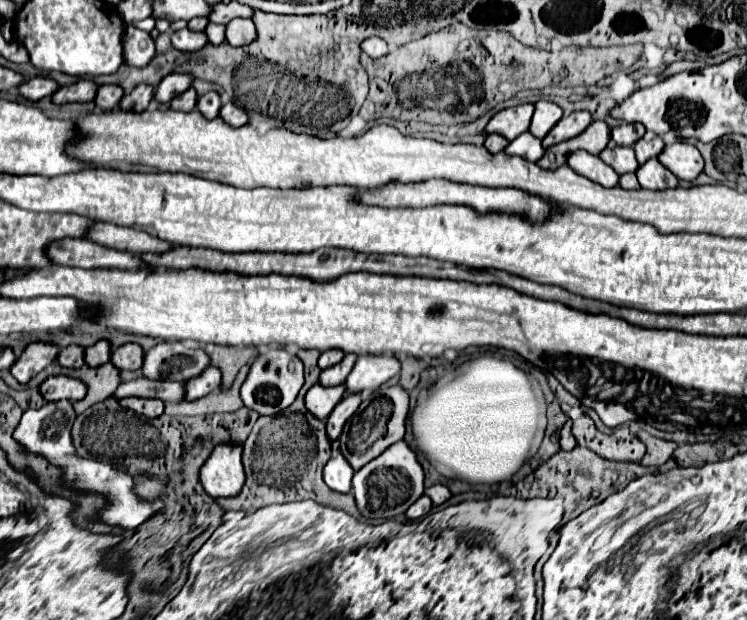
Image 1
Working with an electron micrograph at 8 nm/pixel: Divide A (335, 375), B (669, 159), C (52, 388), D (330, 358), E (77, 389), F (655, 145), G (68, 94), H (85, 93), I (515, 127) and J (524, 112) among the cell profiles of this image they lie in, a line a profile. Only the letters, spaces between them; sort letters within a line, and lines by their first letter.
A
B
C E
D
F
G H
I J

